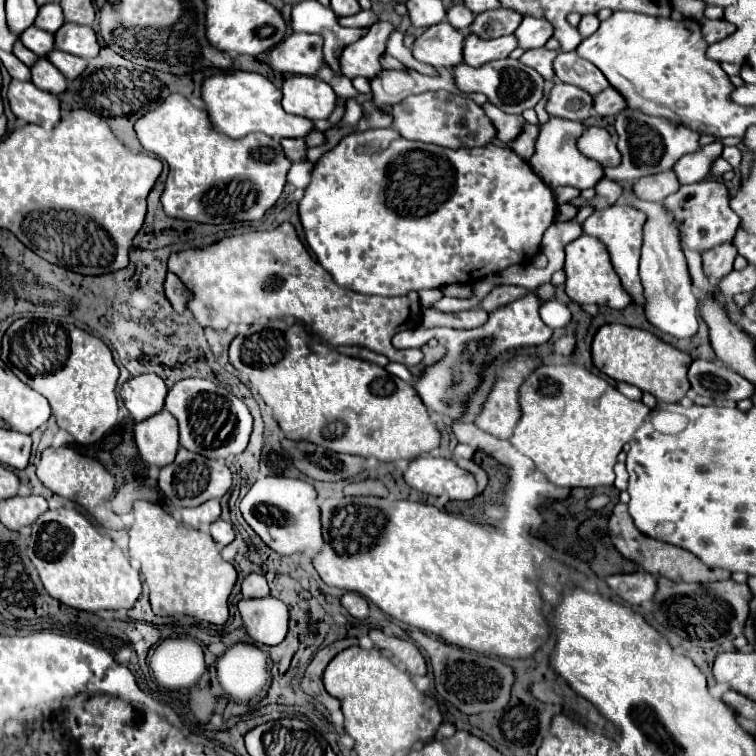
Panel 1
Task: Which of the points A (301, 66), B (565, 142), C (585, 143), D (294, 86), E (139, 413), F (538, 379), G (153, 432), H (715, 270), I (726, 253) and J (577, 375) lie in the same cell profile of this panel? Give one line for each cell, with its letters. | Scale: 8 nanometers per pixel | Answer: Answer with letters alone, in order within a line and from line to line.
A
B
C
D
E
F J
G
H I

